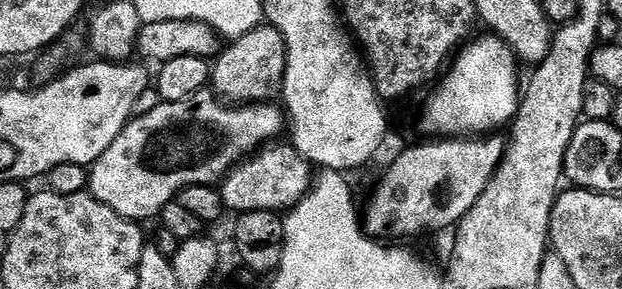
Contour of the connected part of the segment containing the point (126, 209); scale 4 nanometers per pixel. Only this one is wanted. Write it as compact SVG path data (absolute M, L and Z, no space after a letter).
M204 89L199 94L193 94L188 100L176 100L175 102L163 102L148 112L146 115L131 117L126 123L125 128L120 132L120 136L116 136L116 140L112 140L112 144L108 148L108 152L104 152L104 156L100 156L95 160L94 165L88 170L88 193L96 200L100 200L100 204L104 204L108 208L112 208L112 212L116 212L120 216L131 220L143 220L142 218L157 219L161 215L162 210L167 204L175 201L178 193L189 186L209 186L211 184L221 183L225 178L230 167L235 165L239 160L245 159L251 152L257 151L259 148L273 143L278 133L283 133L284 127L287 125L288 119L284 113L283 107L270 102L252 102L249 104L227 104L225 101L219 100L209 89Z

